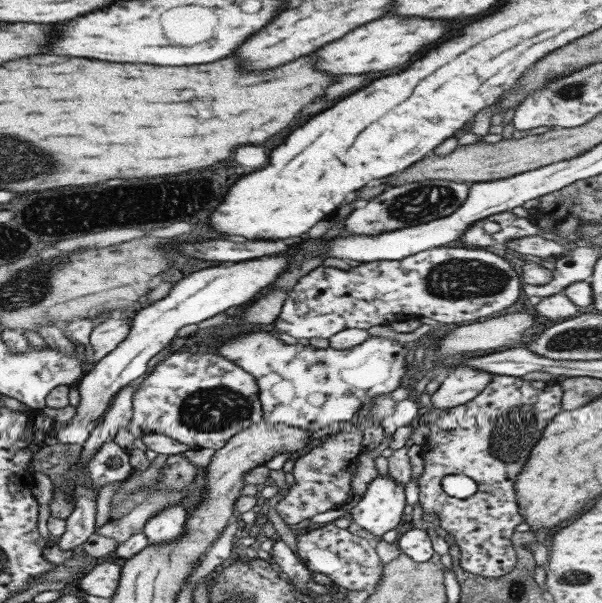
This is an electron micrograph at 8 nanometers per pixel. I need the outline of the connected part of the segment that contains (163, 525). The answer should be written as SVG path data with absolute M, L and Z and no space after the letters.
M184 502L168 504L163 510L149 517L142 529L142 534L147 536L149 545L169 543L177 536L183 535L183 528L186 521L186 513L183 509Z

